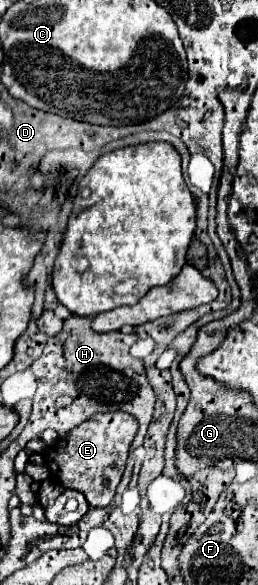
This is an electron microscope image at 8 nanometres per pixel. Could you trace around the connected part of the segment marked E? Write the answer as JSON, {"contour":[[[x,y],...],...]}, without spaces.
{"contour":[[[120,410],[96,414],[84,420],[80,426],[72,428],[72,432],[60,438],[58,444],[46,448],[50,474],[62,486],[82,492],[92,508],[108,506],[122,478],[126,458],[128,458],[128,448],[136,436],[136,430],[138,430],[136,418]]]}

